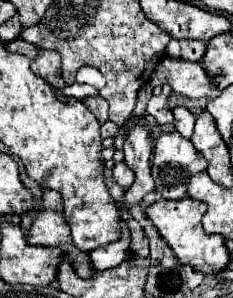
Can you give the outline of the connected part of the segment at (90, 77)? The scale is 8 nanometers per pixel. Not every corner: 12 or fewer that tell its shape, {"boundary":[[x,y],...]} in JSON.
{"boundary":[[83,66],[77,82],[87,82],[97,90],[105,86],[103,74],[97,68]]}

